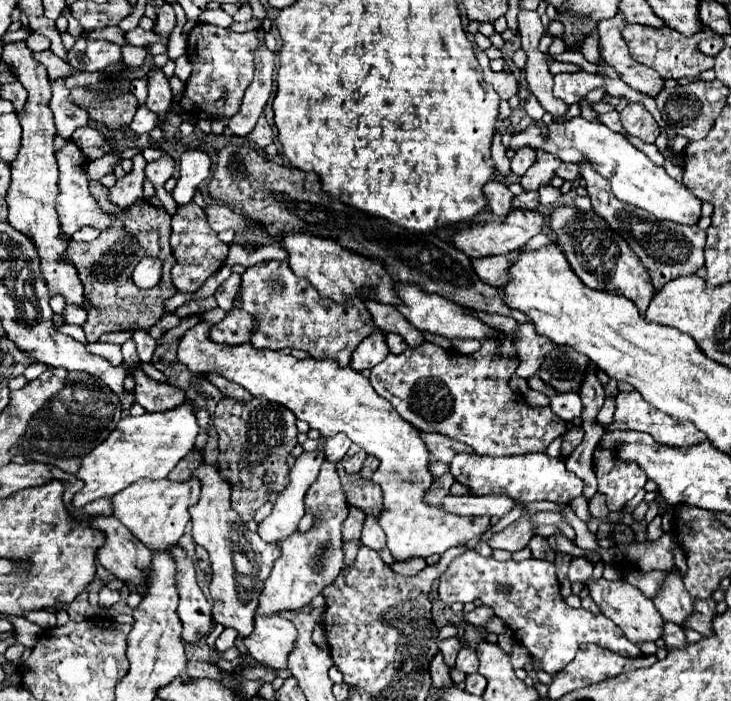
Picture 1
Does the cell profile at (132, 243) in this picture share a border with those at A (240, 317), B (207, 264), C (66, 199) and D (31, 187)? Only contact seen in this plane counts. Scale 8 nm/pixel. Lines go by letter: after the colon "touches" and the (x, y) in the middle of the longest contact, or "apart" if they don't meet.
A: apart
B: touches (173, 255)
C: touches (110, 215)
D: touches (77, 273)

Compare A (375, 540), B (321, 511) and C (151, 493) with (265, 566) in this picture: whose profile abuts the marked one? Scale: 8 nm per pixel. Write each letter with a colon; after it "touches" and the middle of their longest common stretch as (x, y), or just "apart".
A: apart
B: touches (265, 579)
C: touches (198, 498)

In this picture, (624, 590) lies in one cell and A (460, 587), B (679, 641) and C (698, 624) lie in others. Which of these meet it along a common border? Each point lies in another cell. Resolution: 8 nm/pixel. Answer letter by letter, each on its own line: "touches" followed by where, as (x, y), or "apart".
A: touches (618, 627)
B: touches (662, 629)
C: apart

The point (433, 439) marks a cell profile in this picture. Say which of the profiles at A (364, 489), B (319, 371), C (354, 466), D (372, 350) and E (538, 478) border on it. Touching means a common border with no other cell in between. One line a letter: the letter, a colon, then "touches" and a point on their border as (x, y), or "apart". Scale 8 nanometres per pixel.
A: apart
B: touches (424, 443)
C: apart
D: apart
E: touches (460, 452)

